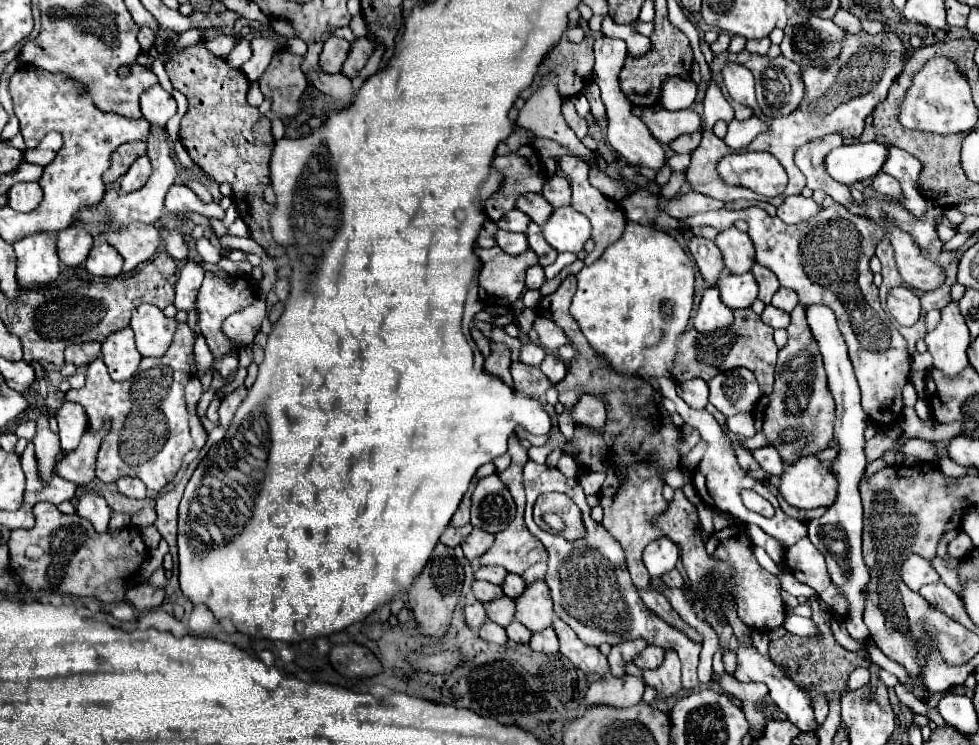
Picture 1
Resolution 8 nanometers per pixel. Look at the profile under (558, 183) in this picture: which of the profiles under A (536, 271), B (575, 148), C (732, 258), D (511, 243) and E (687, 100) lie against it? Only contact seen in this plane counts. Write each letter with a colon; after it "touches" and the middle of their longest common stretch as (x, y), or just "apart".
A: apart
B: apart
C: apart
D: apart
E: apart

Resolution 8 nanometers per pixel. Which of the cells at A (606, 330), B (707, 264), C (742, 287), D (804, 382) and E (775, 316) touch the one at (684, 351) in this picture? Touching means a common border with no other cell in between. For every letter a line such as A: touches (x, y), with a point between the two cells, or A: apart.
A: touches (675, 350)
B: apart
C: touches (742, 307)
D: touches (774, 375)
E: touches (765, 322)

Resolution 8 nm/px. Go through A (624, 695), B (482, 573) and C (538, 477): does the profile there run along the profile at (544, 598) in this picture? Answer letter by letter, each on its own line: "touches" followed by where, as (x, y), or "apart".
A: apart
B: apart
C: touches (551, 597)

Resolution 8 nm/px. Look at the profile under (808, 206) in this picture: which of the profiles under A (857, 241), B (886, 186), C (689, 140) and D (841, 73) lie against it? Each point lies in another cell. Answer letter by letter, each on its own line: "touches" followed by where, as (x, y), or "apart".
A: touches (800, 221)
B: apart
C: apart
D: touches (792, 194)

